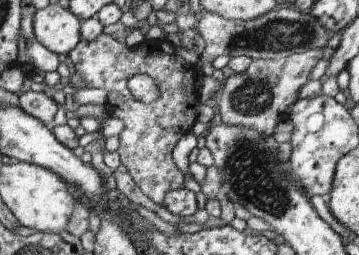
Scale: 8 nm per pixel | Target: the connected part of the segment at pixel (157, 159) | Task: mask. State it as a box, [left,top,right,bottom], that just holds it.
[68,33,197,205]

